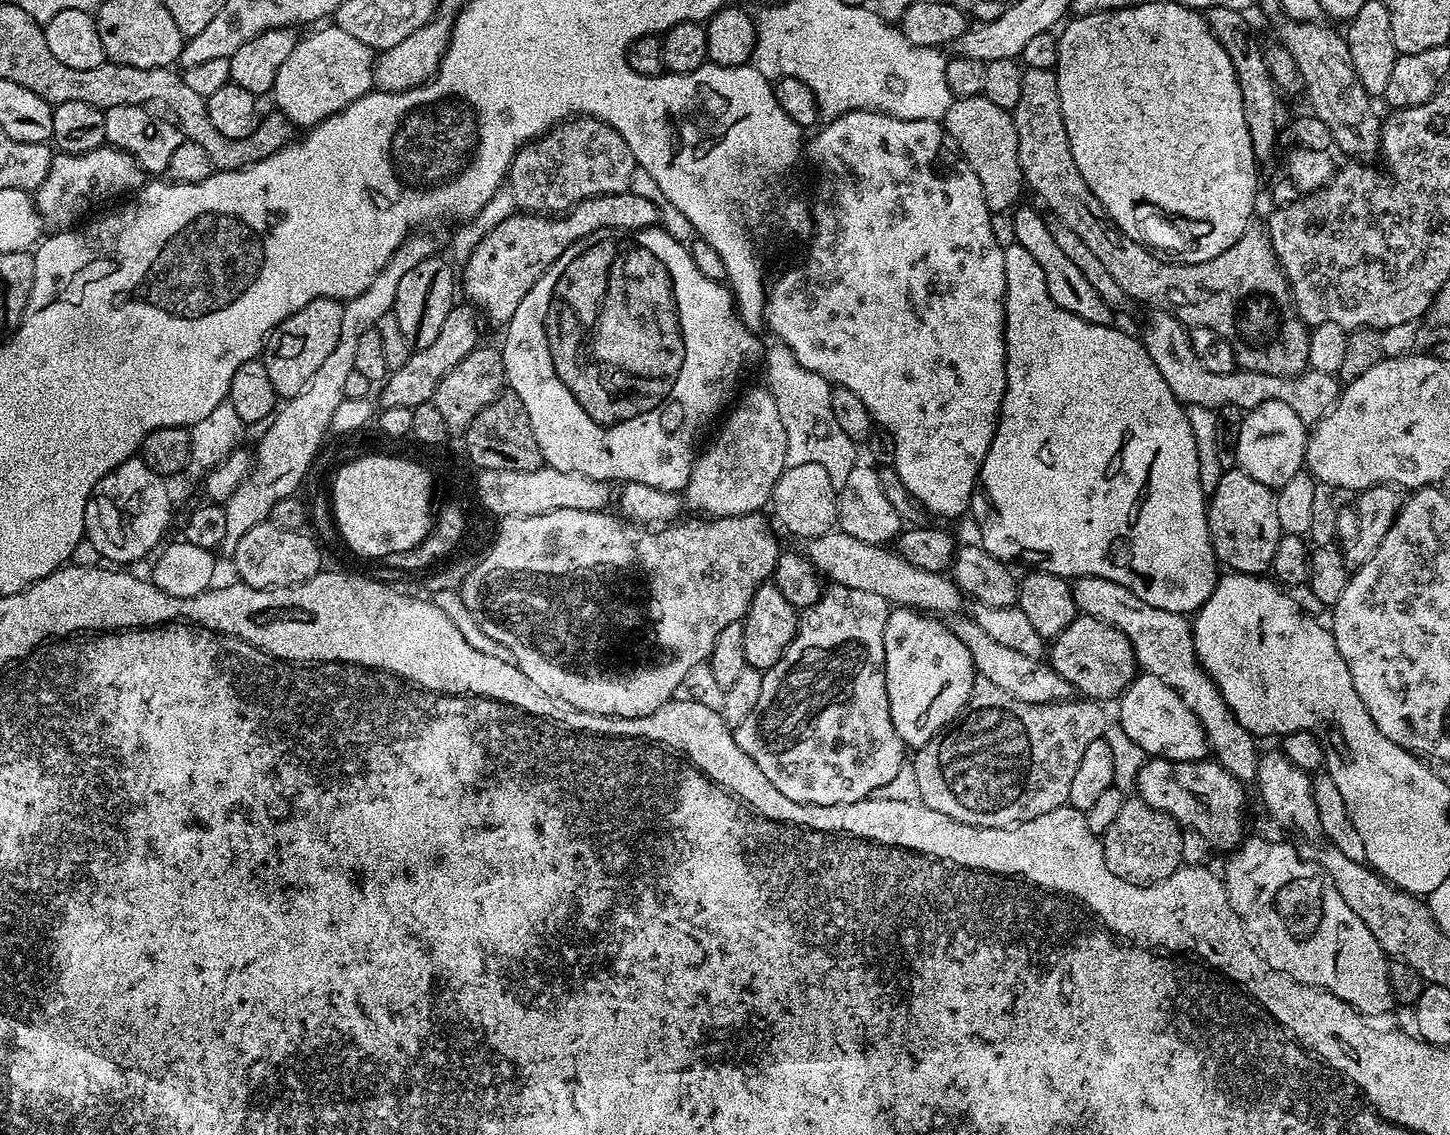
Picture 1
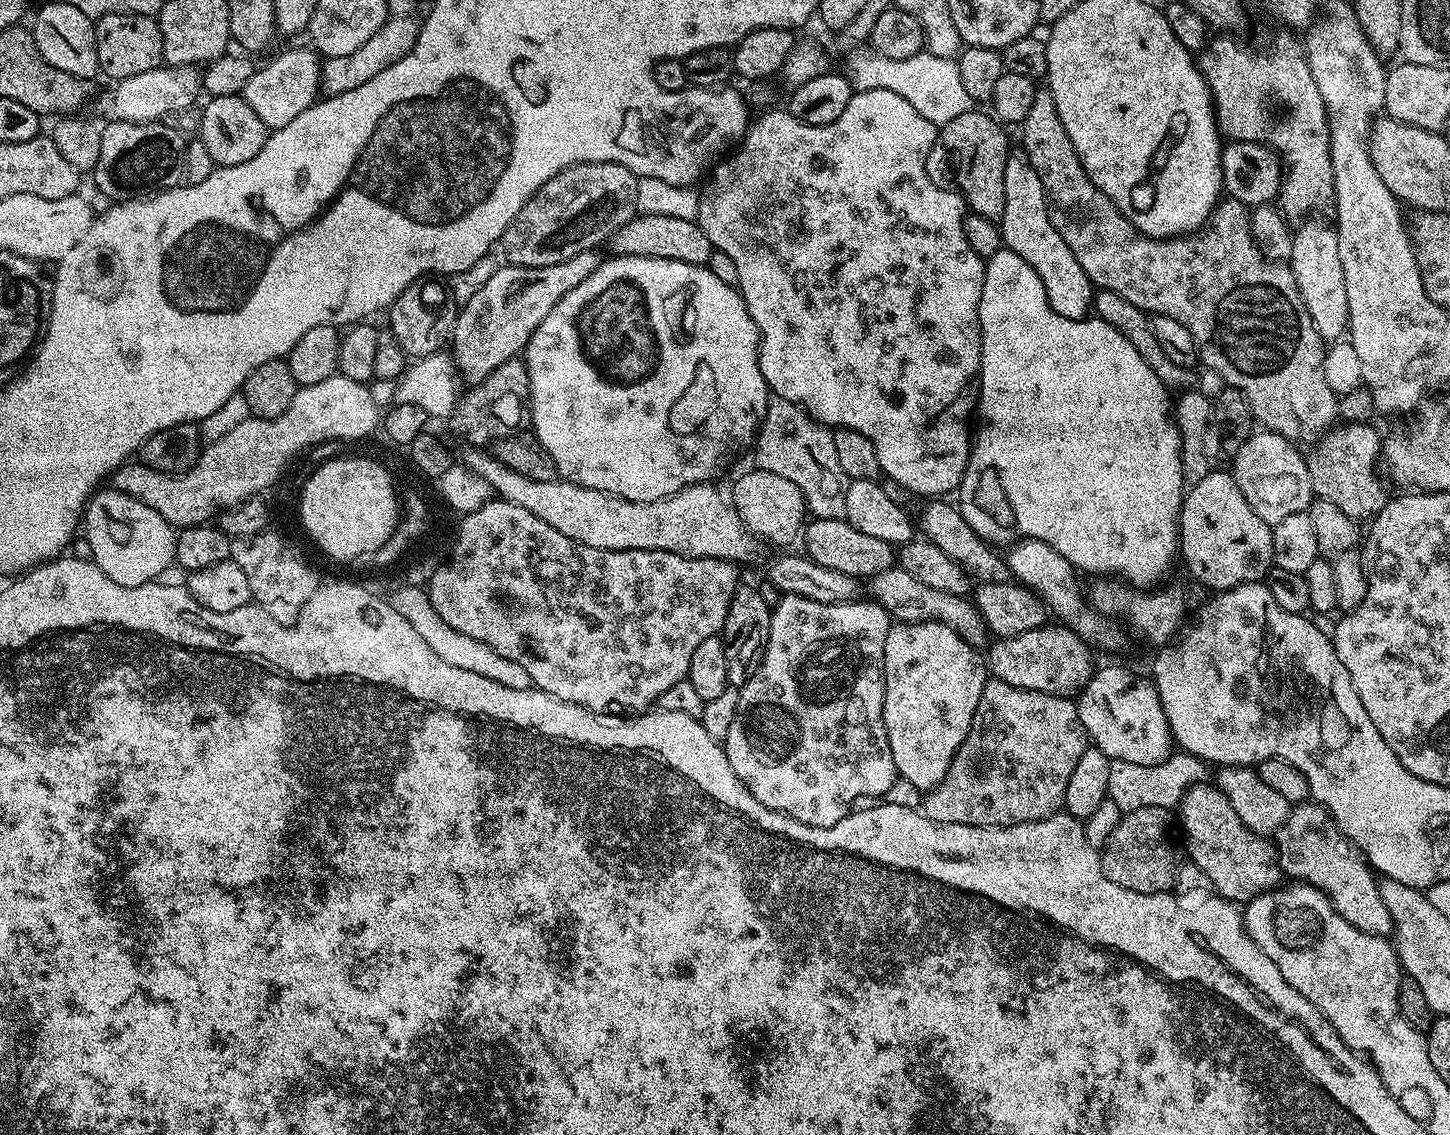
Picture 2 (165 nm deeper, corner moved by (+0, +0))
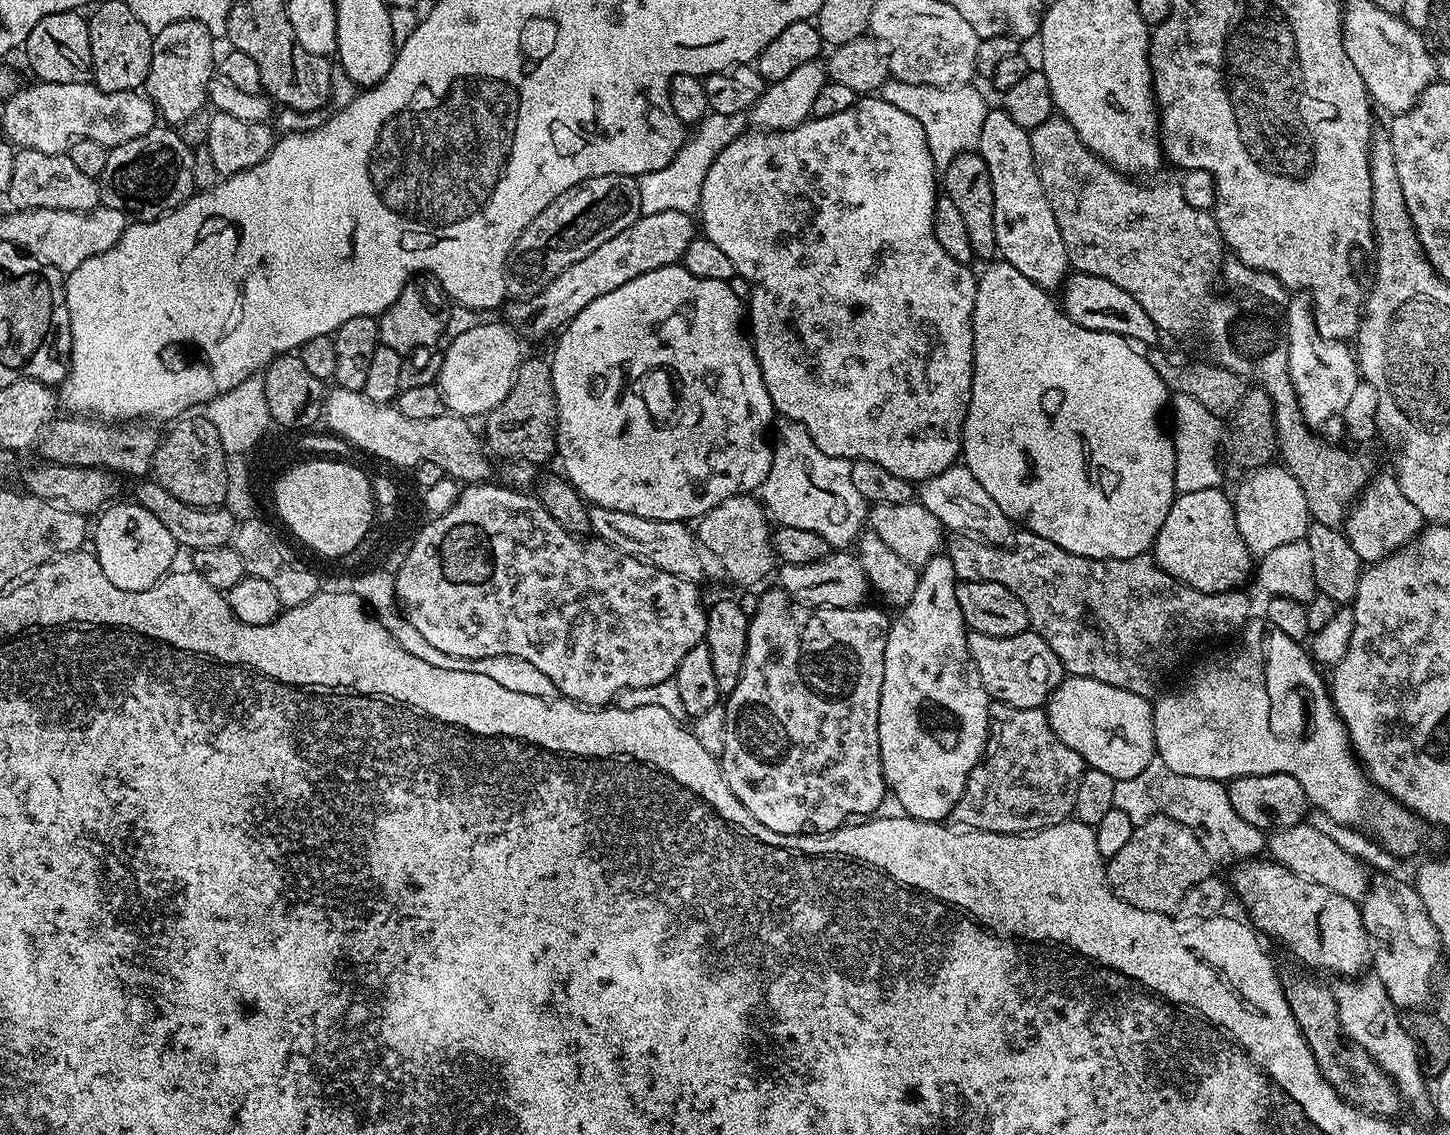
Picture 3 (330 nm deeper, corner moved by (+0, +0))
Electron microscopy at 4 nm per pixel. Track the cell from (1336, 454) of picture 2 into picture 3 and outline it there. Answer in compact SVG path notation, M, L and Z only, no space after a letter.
M1395 475L1380 476L1371 481L1360 493L1352 505L1343 525L1342 531L1348 537L1350 546L1354 546L1354 554L1365 564L1376 564L1399 548L1412 543L1420 535L1426 521L1423 514L1402 494L1396 484Z

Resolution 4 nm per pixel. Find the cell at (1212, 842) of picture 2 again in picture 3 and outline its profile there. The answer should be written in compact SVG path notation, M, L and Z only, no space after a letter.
M1271 858L1241 859L1233 868L1231 891L1244 903L1257 933L1265 932L1270 939L1281 940L1302 963L1337 972L1340 978L1359 977L1371 965L1374 945L1368 939L1357 901L1318 886L1318 882L1298 878L1298 874Z

